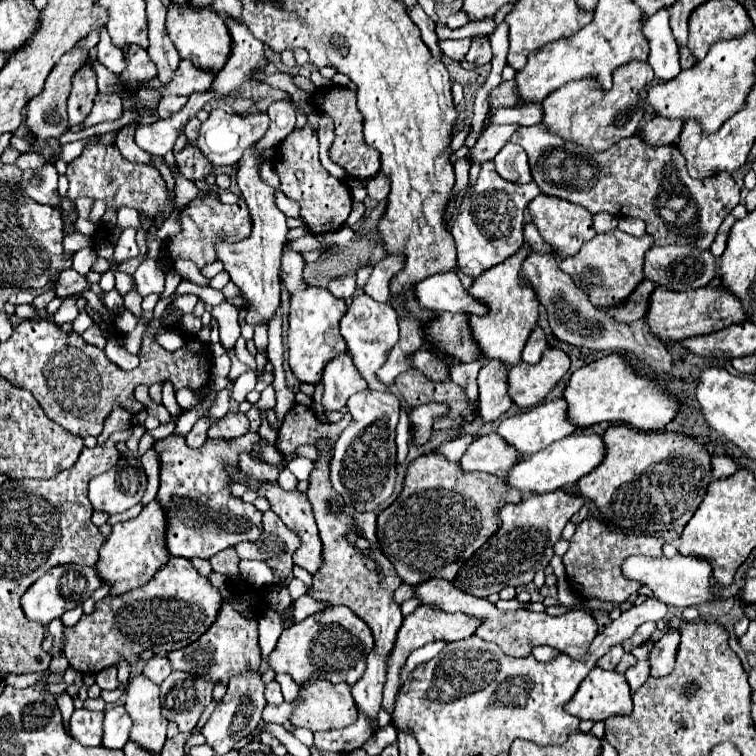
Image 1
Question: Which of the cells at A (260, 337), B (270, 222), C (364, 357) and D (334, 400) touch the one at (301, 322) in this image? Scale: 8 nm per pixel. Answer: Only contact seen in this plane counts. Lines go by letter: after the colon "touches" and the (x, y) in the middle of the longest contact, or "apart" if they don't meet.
A: apart
B: touches (279, 267)
C: touches (339, 329)
D: touches (329, 361)

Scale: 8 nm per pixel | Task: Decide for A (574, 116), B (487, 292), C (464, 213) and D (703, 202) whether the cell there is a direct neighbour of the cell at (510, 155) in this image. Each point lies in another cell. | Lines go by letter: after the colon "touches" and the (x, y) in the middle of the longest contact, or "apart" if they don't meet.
A: apart
B: apart
C: touches (506, 179)
D: touches (527, 157)

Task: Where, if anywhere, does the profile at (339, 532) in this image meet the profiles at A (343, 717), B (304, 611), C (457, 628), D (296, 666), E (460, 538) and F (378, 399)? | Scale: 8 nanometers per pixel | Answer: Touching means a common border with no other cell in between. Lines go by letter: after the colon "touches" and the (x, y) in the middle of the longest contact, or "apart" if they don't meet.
A: touches (354, 700)
B: touches (318, 600)
C: touches (385, 663)
D: touches (370, 631)
E: touches (383, 552)
F: touches (337, 491)

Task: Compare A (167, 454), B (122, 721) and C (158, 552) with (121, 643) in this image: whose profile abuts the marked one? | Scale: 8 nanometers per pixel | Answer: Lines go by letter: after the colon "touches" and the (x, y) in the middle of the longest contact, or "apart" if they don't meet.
A: touches (180, 556)
B: apart
C: touches (143, 584)

